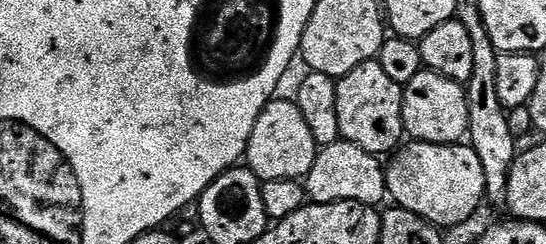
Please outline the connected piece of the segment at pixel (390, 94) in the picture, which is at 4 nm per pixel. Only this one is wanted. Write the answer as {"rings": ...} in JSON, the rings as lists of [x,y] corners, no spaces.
{"rings":[[[378,61],[357,65],[357,69],[338,80],[338,85],[337,125],[340,136],[346,142],[356,143],[370,155],[390,156],[405,139],[403,87],[386,75]]]}

